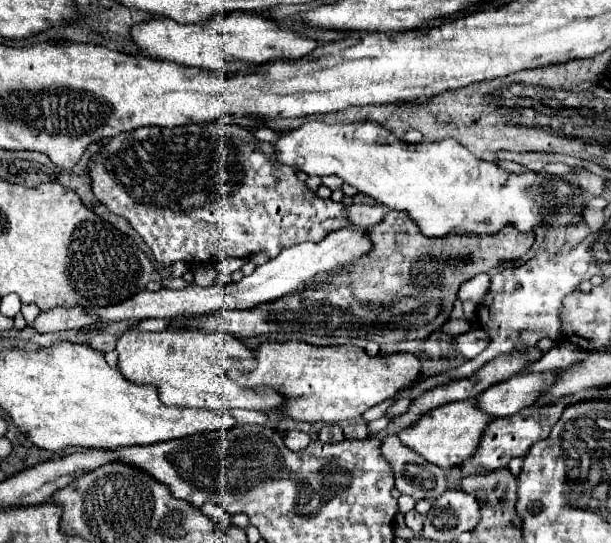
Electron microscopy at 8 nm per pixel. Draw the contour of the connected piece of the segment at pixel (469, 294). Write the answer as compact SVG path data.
M480 273L476 277L472 277L470 281L462 283L460 285L460 291L458 291L458 299L464 303L464 301L472 301L472 303L480 303L482 297L486 295L490 287L490 277L486 273Z

